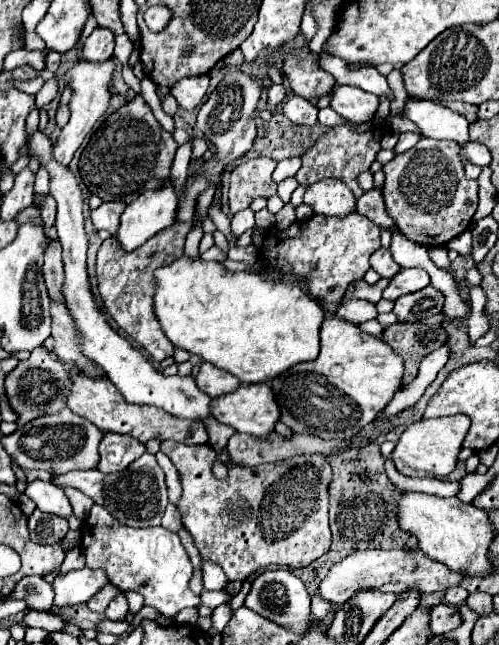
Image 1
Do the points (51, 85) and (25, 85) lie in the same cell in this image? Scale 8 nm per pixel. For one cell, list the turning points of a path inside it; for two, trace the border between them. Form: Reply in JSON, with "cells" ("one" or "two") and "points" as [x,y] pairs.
{"cells":"two","points":[[35,96],[37,95],[37,92],[39,92],[39,90],[41,90],[41,88],[44,86],[44,81]]}

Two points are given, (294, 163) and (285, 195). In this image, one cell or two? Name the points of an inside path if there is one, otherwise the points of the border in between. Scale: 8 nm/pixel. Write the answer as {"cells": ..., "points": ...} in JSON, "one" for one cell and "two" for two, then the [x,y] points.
{"cells":"two","points":[[278,183],[290,177],[296,177]]}

